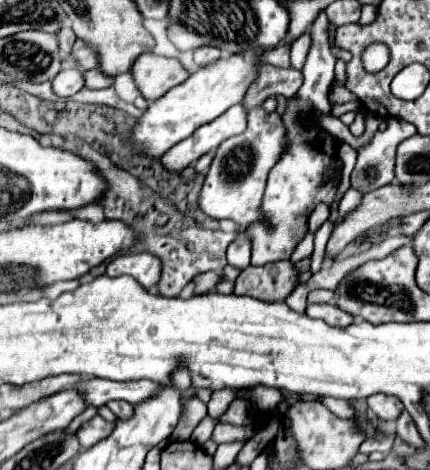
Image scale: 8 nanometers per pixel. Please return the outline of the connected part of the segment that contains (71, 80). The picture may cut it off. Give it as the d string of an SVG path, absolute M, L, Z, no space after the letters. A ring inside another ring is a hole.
M63 68L55 78L53 78L53 92L61 98L69 98L75 92L83 88L83 72L77 68Z

